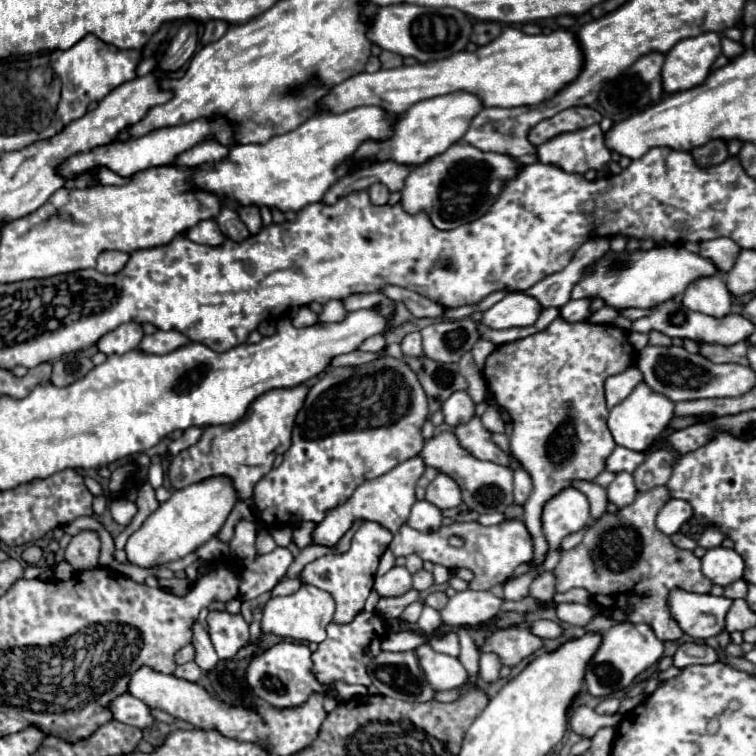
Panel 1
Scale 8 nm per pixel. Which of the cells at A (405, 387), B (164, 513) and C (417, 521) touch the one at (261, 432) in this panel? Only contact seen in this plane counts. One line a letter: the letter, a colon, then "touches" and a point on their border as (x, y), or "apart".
A: touches (294, 423)
B: touches (210, 477)
C: apart

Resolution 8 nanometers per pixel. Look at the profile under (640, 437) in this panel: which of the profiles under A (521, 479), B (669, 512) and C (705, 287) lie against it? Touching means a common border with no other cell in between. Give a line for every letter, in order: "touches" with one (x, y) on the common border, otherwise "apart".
A: apart
B: apart
C: apart

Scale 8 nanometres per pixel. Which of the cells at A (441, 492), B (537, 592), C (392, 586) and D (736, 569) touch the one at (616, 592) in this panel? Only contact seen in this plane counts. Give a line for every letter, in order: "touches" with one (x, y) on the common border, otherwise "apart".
A: apart
B: touches (554, 581)
C: apart
D: touches (704, 574)

